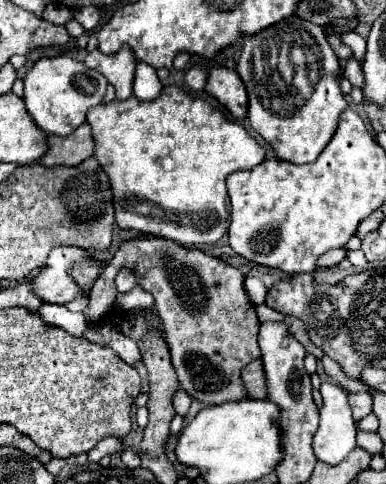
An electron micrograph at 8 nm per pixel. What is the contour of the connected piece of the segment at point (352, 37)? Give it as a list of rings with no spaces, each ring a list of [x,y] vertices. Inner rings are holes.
[[[345,32],[345,34],[341,36],[341,40],[343,40],[343,44],[347,44],[347,46],[353,50],[355,58],[357,58],[359,62],[363,62],[363,58],[365,58],[365,38],[361,38],[361,36],[355,34],[355,32]]]

